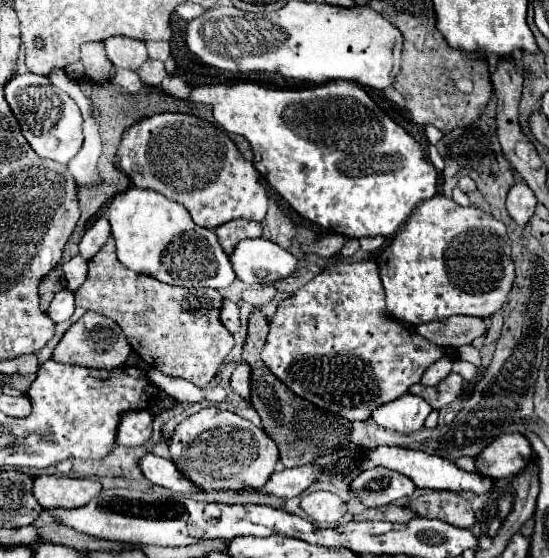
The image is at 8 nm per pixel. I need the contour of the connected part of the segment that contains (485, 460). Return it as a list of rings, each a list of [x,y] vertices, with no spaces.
[[[504,434],[494,438],[476,458],[476,472],[484,478],[514,476],[530,462],[532,446],[522,434]]]

